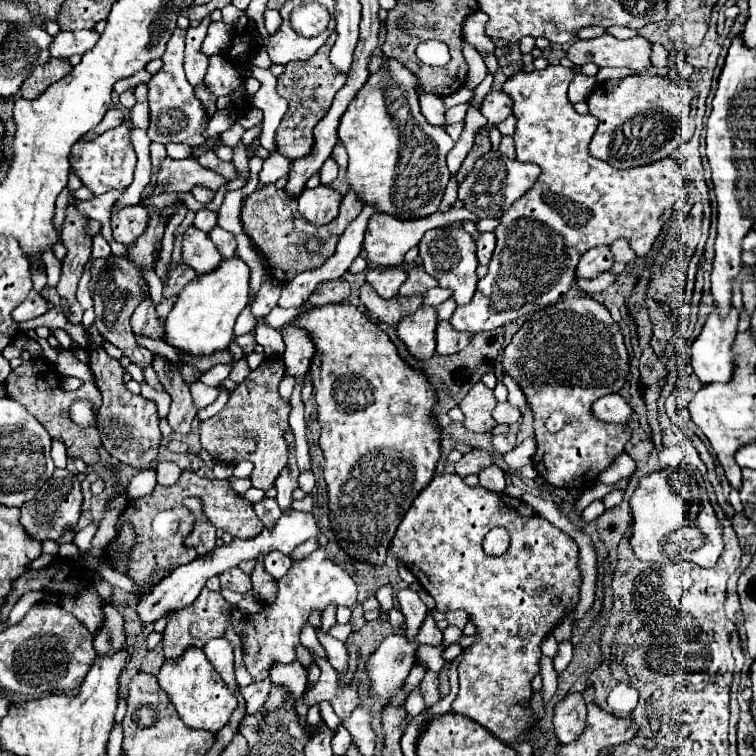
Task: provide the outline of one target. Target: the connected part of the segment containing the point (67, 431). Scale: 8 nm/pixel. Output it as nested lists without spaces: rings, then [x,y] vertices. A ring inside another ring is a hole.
[[[42,358],[22,362],[16,370],[10,372],[6,378],[6,396],[20,402],[30,414],[36,416],[38,422],[42,422],[48,430],[48,434],[54,440],[60,440],[66,446],[68,458],[82,458],[88,466],[94,466],[100,462],[100,434],[96,428],[80,428],[70,420],[70,404],[74,400],[90,400],[94,408],[100,408],[100,392],[96,384],[92,382],[84,383],[76,391],[62,390],[60,386],[60,374],[56,374],[54,366]]]

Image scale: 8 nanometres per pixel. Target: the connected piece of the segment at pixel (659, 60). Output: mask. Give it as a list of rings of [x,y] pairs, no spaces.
[[[652,44],[652,64],[666,66],[668,64],[668,50],[662,44]]]

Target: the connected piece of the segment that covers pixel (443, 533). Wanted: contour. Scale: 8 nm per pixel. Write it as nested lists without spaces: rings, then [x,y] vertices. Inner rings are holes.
[[[434,474],[432,482],[422,490],[422,494],[418,494],[398,526],[392,540],[392,550],[398,562],[404,564],[418,578],[422,588],[434,598],[438,611],[466,610],[476,626],[478,640],[464,650],[464,658],[458,664],[460,690],[452,702],[452,710],[482,724],[498,740],[516,742],[520,734],[532,728],[532,712],[522,708],[520,702],[530,700],[532,696],[530,682],[540,672],[540,644],[578,604],[582,574],[578,570],[576,542],[518,498],[486,490],[480,484],[466,486],[458,474]],[[496,526],[508,530],[510,548],[504,556],[486,556],[482,550],[482,540]],[[526,544],[530,550],[524,548]],[[554,596],[560,598],[560,606],[552,604]]]

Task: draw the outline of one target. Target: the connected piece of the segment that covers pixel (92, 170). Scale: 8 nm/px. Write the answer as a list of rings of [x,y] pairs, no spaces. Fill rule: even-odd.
[[[126,124],[116,126],[90,142],[78,140],[70,154],[70,168],[94,196],[100,196],[108,190],[128,188],[132,184],[132,176],[134,176],[134,168],[136,168],[136,152],[130,142],[128,126]]]

